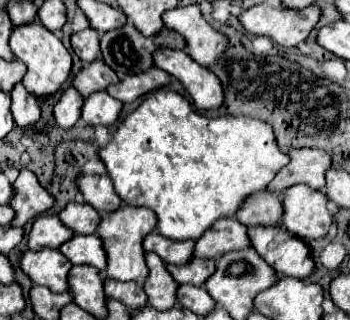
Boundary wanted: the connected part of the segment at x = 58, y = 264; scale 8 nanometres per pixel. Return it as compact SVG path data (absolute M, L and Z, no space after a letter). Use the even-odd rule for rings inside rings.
M59 249L25 251L21 255L21 269L31 277L31 281L57 293L71 289L67 281L71 267L73 263Z

